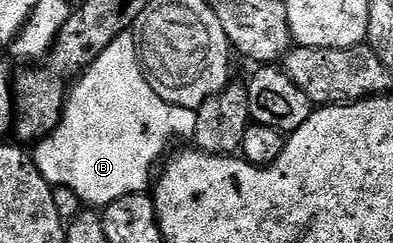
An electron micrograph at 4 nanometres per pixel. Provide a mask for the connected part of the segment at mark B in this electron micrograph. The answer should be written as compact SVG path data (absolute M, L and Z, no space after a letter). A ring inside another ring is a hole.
M130 31L121 33L77 78L76 84L78 86L69 90L62 106L58 126L49 137L43 137L33 146L32 156L40 175L44 175L51 187L68 187L74 191L86 207L105 207L124 195L147 192L156 173L154 164L167 156L166 148L173 143L174 137L193 138L197 112L176 107L152 91L138 55L138 42Z

